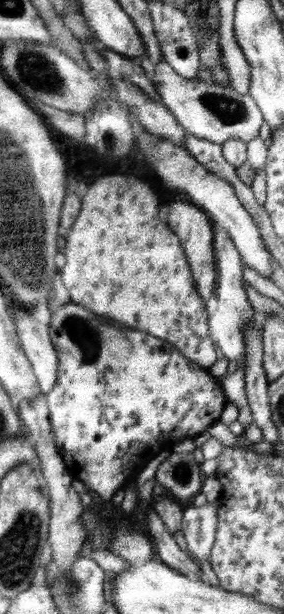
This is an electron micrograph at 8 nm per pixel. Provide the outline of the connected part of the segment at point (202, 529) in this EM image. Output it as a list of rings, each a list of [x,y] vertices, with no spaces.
[[[219,501],[206,503],[201,508],[187,505],[183,508],[183,534],[187,548],[192,558],[197,560],[209,560],[211,549],[216,539],[217,508]]]

